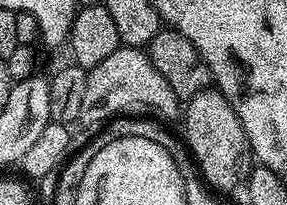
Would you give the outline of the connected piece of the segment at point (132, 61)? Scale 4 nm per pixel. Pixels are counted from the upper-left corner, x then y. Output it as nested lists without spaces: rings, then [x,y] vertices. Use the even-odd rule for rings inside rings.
[[[119,47],[104,59],[104,63],[96,63],[87,72],[88,88],[84,90],[84,103],[80,107],[78,121],[81,124],[94,125],[105,123],[119,115],[150,114],[163,122],[170,123],[174,116],[179,116],[180,99],[172,87],[168,87],[168,79],[156,71],[149,52],[142,49]]]

